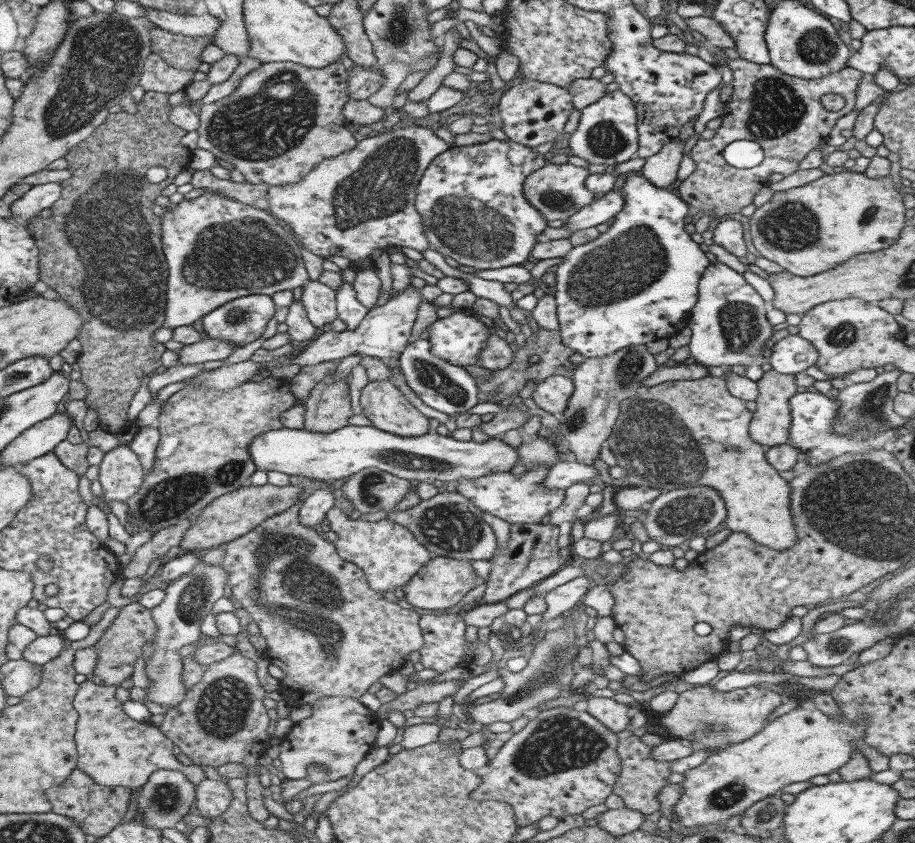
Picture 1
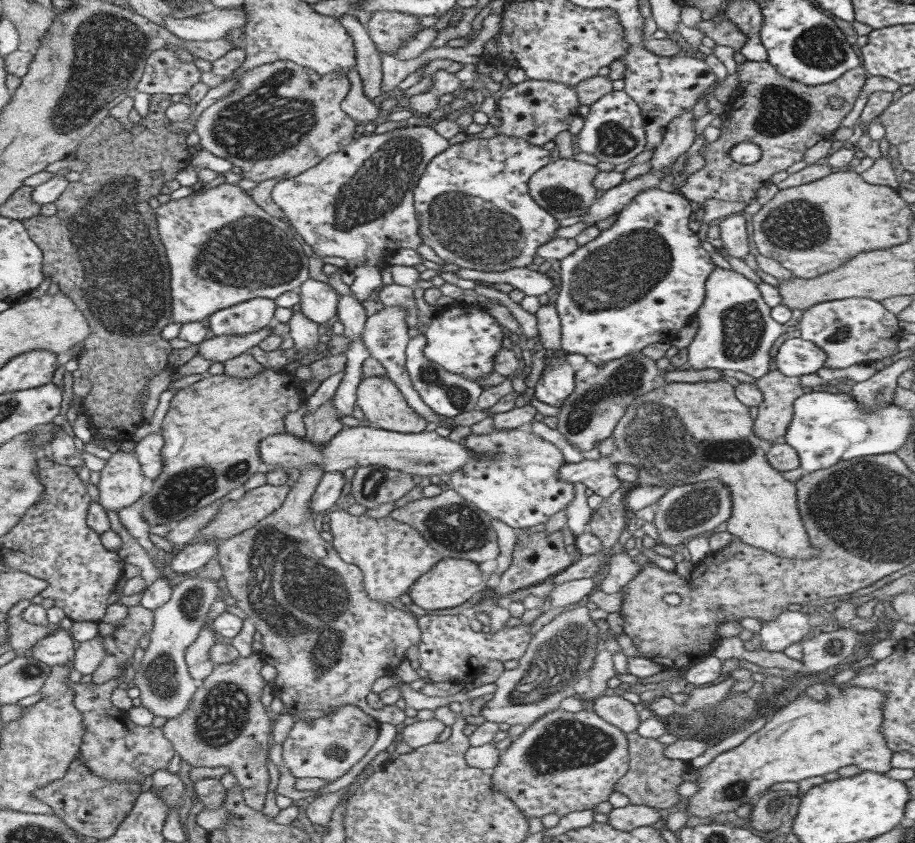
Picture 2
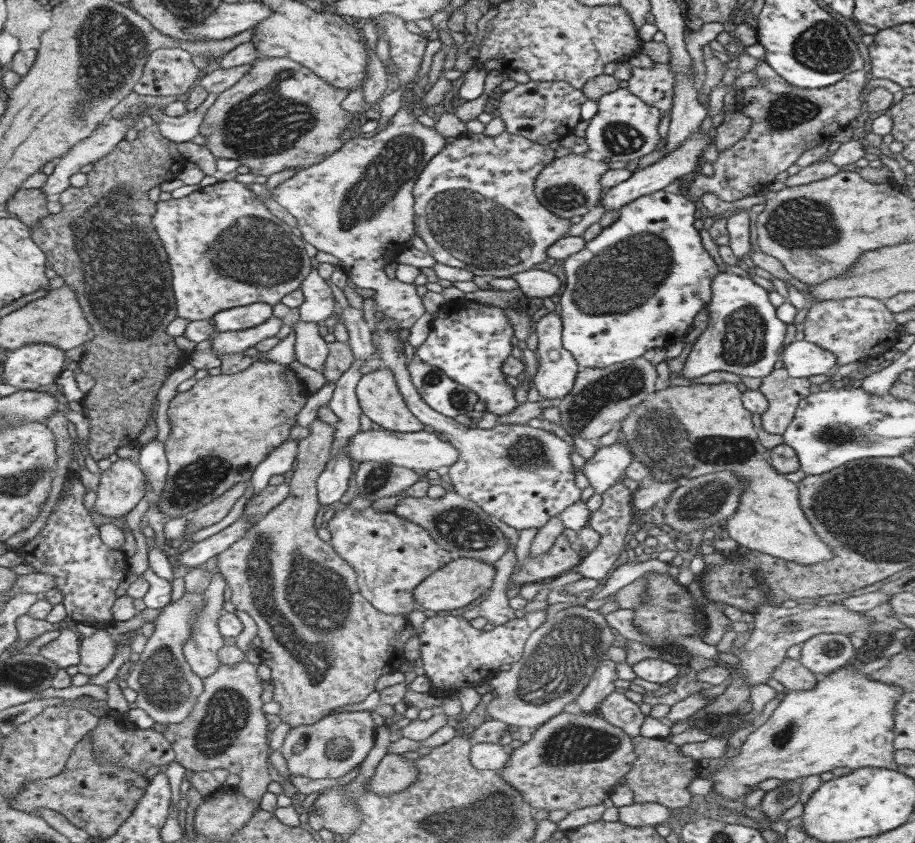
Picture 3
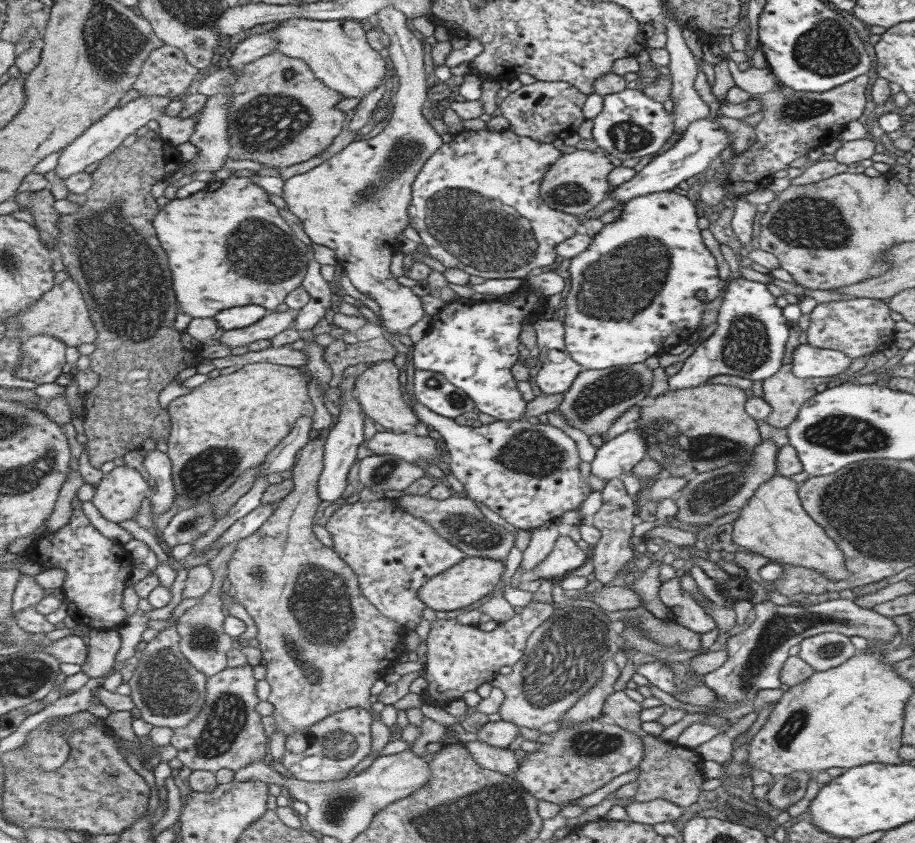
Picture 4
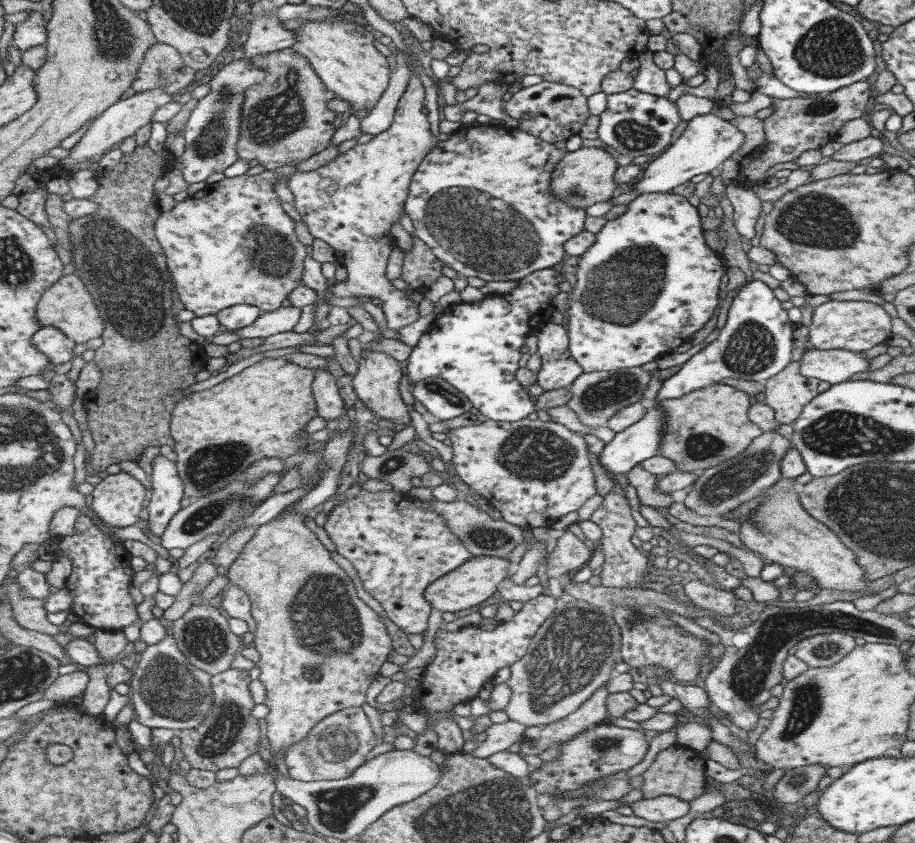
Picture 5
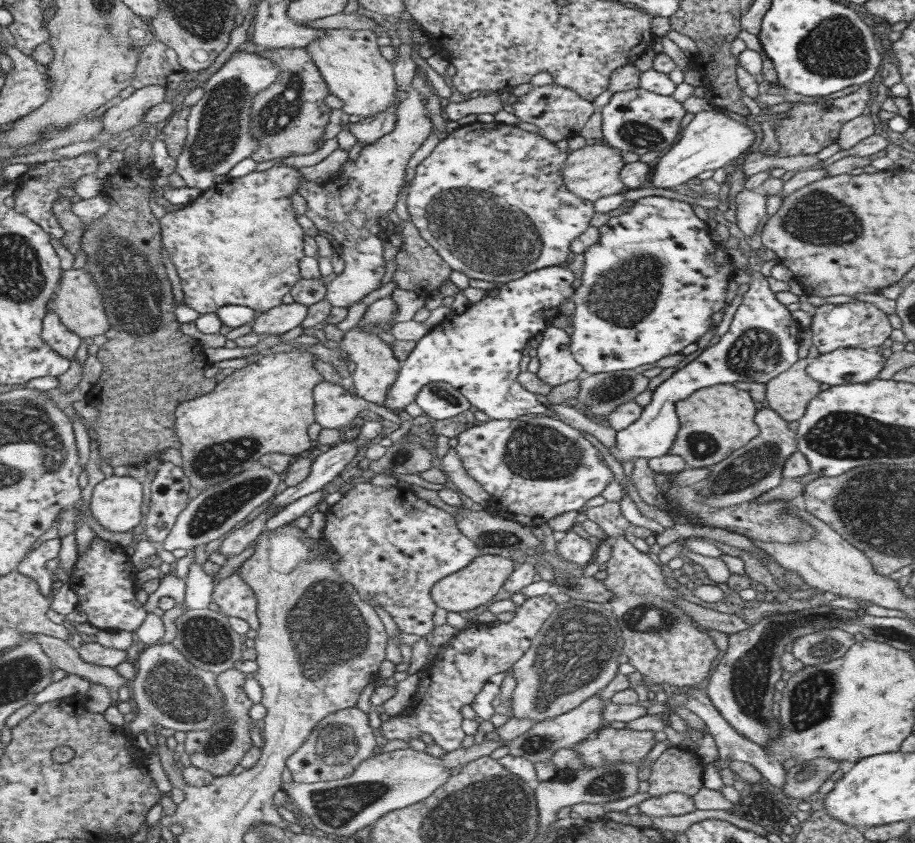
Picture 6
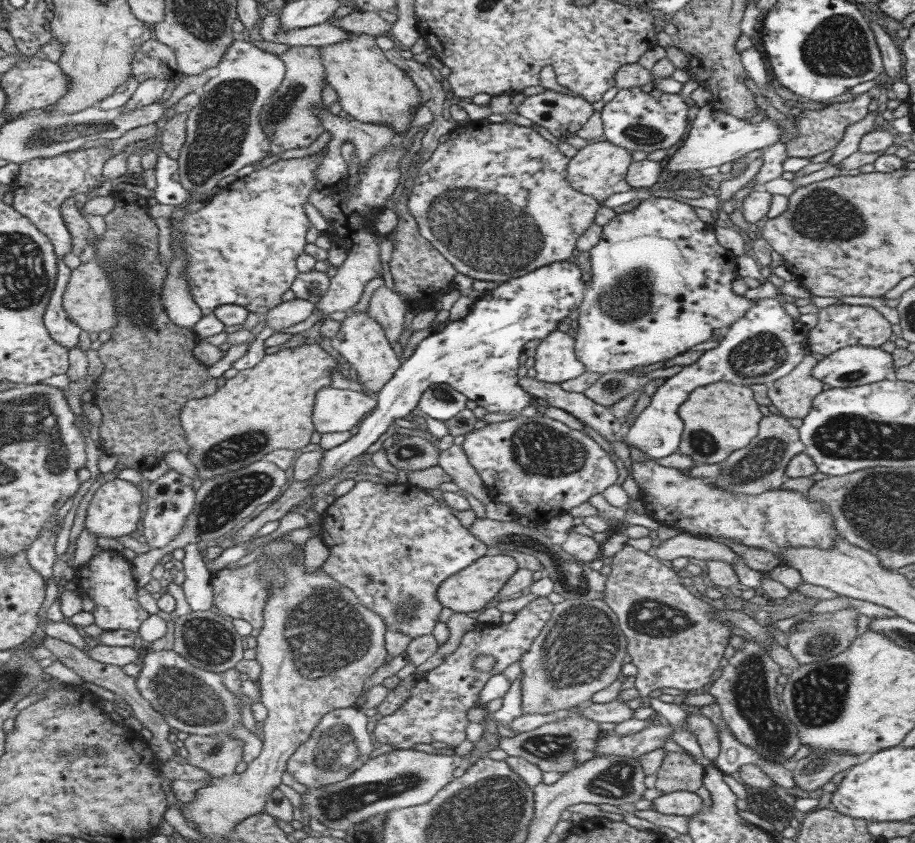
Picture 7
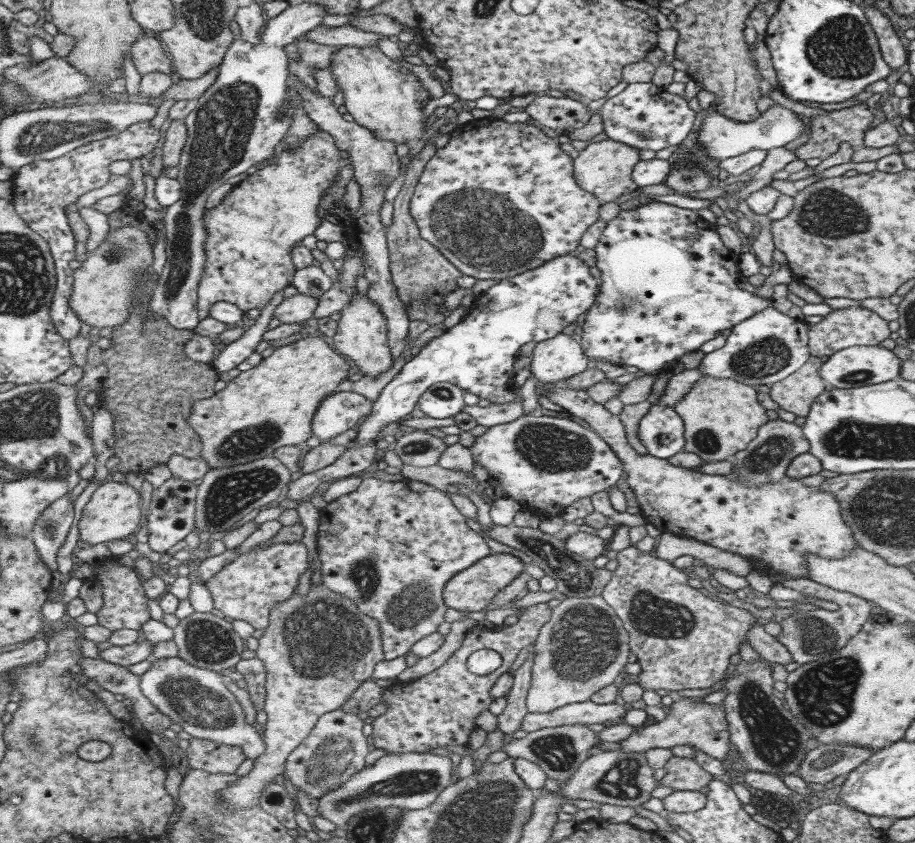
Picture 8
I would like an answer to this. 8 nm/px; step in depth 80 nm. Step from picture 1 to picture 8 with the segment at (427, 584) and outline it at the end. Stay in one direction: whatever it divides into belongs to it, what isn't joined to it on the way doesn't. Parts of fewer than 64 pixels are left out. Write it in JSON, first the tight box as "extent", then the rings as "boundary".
{"extent":[442,554,523,614],"boundary":[[[491,554],[477,560],[475,564],[454,574],[445,583],[442,590],[442,601],[446,608],[453,608],[464,614],[477,612],[488,608],[490,602],[498,598],[497,592],[507,586],[517,575],[523,572],[523,563],[519,558],[509,554]]]}

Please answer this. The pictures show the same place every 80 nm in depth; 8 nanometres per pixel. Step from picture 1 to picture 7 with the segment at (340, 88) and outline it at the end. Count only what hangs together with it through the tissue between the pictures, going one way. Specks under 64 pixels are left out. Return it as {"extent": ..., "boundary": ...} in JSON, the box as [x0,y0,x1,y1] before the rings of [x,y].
{"extent":[258,46,324,155],"boundary":[[[293,46],[278,56],[285,66],[285,76],[274,93],[263,103],[258,124],[263,134],[270,137],[269,155],[280,154],[289,148],[305,148],[324,131],[321,119],[314,115],[312,106],[322,106],[321,89],[324,80],[323,61],[317,46]]]}

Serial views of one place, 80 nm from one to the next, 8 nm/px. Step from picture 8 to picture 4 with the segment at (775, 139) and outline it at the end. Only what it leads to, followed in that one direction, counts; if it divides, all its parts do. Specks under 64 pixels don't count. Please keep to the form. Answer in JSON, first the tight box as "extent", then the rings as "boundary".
{"extent":[610,118,731,202],"boundary":[[[700,118],[699,120],[691,121],[684,130],[684,134],[680,135],[674,145],[667,149],[665,153],[653,157],[631,179],[618,184],[616,189],[610,192],[611,198],[619,202],[625,202],[645,194],[671,191],[679,182],[691,178],[691,176],[699,174],[699,172],[704,172],[703,170],[727,146],[730,138],[731,134],[725,129],[719,128],[715,120],[709,121],[705,118]]]}

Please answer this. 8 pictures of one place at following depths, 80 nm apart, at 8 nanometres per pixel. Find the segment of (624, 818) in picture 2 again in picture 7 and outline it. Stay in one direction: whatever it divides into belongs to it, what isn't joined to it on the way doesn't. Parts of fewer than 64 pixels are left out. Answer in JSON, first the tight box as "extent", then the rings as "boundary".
{"extent":[651,791,703,816],"boundary":[[[677,791],[663,793],[651,801],[651,810],[661,814],[675,814],[675,816],[689,816],[703,810],[702,802],[695,792]]]}

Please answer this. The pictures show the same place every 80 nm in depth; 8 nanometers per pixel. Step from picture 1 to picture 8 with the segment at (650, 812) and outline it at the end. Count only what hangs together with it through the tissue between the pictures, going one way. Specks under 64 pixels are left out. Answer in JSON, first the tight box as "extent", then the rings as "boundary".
{"extent":[658,755,711,790],"boundary":[[[672,755],[664,764],[665,774],[658,780],[660,786],[669,786],[671,790],[699,790],[707,786],[711,777],[694,759]]]}

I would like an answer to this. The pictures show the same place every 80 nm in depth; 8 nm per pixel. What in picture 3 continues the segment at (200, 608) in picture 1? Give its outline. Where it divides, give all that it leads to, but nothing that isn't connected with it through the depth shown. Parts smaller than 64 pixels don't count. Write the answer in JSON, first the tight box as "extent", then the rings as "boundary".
{"extent":[126,593,205,723],"boundary":[[[187,593],[167,603],[152,623],[151,636],[146,638],[144,649],[135,658],[135,668],[127,677],[126,682],[137,692],[136,704],[144,710],[155,723],[180,723],[188,716],[192,706],[197,702],[197,696],[204,690],[203,679],[191,672],[182,653],[183,643],[190,637],[194,616],[205,604],[203,593]]]}

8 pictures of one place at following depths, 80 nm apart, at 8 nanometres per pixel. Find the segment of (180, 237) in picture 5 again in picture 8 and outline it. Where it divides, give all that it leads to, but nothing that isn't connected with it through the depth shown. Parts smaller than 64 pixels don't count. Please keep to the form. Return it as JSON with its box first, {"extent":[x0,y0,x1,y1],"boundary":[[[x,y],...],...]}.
{"extent":[195,130,345,322],"boundary":[[[318,130],[313,136],[305,139],[297,148],[295,148],[295,151],[280,149],[276,154],[276,157],[273,158],[271,164],[259,166],[254,173],[247,175],[244,180],[234,185],[227,193],[227,196],[221,199],[221,204],[219,204],[219,206],[213,209],[209,208],[209,210],[205,209],[204,229],[206,230],[206,237],[204,238],[204,272],[201,274],[199,282],[197,283],[197,302],[195,303],[195,306],[197,307],[197,320],[199,322],[203,318],[208,317],[209,307],[214,302],[219,301],[235,305],[243,312],[251,310],[251,308],[258,308],[261,310],[267,306],[267,302],[273,298],[275,292],[282,291],[283,288],[291,282],[291,278],[293,278],[293,273],[296,271],[296,268],[292,263],[290,250],[294,248],[304,236],[313,234],[315,228],[317,228],[319,221],[317,220],[316,209],[319,207],[319,200],[323,192],[331,186],[332,180],[337,177],[341,167],[345,165],[345,161],[339,157],[339,153],[340,151],[334,145],[333,137],[323,130]]]}

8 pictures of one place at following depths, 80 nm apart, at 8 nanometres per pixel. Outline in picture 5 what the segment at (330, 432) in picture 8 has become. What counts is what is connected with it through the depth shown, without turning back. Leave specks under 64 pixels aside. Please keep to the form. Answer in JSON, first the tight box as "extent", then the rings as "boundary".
{"extent":[311,369,343,428],"boundary":[[[315,369],[314,379],[311,383],[312,397],[314,398],[316,416],[322,418],[334,428],[341,425],[343,414],[343,399],[340,397],[338,382],[327,369]]]}

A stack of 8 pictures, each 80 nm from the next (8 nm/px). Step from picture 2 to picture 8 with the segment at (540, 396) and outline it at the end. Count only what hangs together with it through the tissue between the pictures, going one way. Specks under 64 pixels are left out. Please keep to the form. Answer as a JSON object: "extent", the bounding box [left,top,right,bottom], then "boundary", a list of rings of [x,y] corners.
{"extent":[528,333,587,383],"boundary":[[[557,333],[553,338],[539,341],[535,345],[528,365],[530,373],[537,378],[539,383],[551,383],[583,372],[587,368],[587,362],[575,336]]]}

